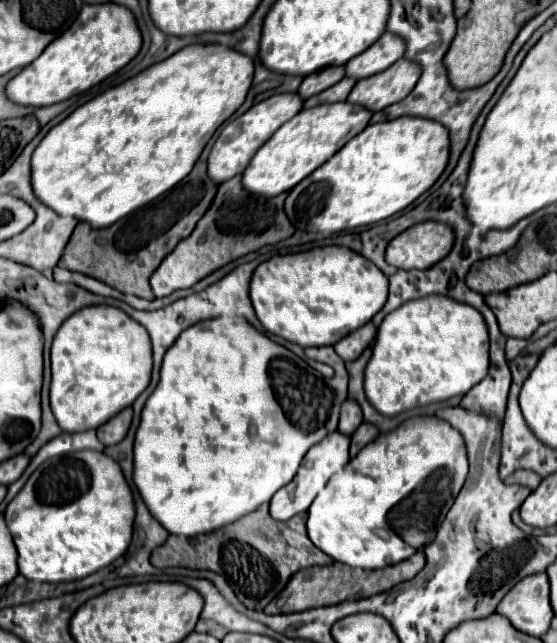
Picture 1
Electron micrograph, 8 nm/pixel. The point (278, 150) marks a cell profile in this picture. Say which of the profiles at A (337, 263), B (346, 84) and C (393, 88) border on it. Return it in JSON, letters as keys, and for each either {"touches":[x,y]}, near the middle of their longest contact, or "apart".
{"A":"apart","B":{"touches":[324,103]},"C":{"touches":[359,105]}}

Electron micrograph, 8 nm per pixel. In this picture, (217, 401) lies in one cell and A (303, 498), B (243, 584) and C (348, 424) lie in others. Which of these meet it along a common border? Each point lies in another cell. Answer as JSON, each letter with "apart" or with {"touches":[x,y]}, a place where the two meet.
{"A":{"touches":[300,464]},"B":{"touches":[221,527]},"C":{"touches":[339,414]}}

